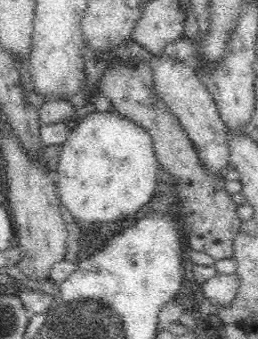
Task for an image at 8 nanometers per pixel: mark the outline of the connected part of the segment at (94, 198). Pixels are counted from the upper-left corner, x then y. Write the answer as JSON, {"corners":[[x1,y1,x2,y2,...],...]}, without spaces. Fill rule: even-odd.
{"corners":[[93,111,74,123,55,170,60,205,81,224,109,223,137,213,158,188,159,166,151,135,115,111]]}

